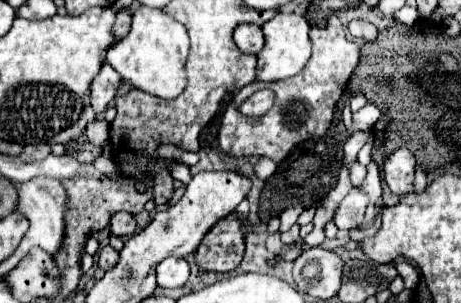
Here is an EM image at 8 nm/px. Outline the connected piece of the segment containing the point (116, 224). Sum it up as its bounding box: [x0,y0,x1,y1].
[109,211,137,237]

